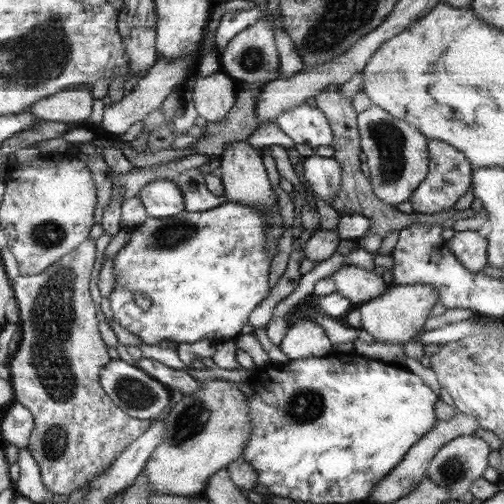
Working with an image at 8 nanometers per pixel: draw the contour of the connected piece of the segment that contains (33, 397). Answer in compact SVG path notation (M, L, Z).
M92 239L85 240L83 244L77 246L69 255L57 260L56 263L48 267L44 272L30 276L20 275L18 277L18 282L14 283L19 308L18 323L21 338L18 340L17 350L8 367L11 370L11 382L14 385L17 402L22 404L27 410L30 410L34 417L35 428L32 430L27 448L31 452L32 458L38 463L44 486L49 492L52 492L52 495L68 494L68 492L72 492L72 490L83 488L83 486L87 484L87 482L90 482L97 474L110 468L114 460L126 450L126 447L130 446L130 444L132 444L134 440L140 438L140 436L143 436L146 433L146 430L151 426L150 421L138 420L137 417L130 416L124 409L114 404L105 392L104 386L101 385L100 373L104 370L106 364L109 364L110 356L108 356L108 348L106 348L107 344L104 344L104 342L102 342L103 338L100 338L100 332L98 332L98 320L96 320L96 308L94 308L92 296L90 296L90 280L92 280L94 264L96 264L95 242L92 241Z

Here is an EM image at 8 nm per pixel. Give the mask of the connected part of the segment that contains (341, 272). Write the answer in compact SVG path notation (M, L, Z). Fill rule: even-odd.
M356 265L341 266L332 278L337 288L335 291L358 305L377 299L389 290L381 276Z

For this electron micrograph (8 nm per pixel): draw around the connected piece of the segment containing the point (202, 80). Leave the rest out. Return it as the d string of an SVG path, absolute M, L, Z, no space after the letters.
M226 72L199 76L193 84L192 102L197 113L207 122L217 123L226 118L234 106L238 82Z

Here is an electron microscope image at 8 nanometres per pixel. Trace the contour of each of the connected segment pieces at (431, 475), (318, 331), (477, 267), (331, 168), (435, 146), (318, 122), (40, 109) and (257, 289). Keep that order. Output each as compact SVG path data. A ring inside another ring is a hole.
M478 436L454 438L434 455L427 468L427 477L434 484L445 486L452 499L461 498L486 470L491 451L488 446Z
M297 316L288 324L279 347L289 360L324 357L332 350L326 331L306 316Z
M456 231L447 247L470 272L480 272L488 265L487 240L478 231Z
M312 155L305 158L304 176L318 198L322 198L325 206L333 201L333 197L341 192L341 183L344 179L344 170L340 162L334 158L322 158Z
M428 139L428 145L429 174L426 175L424 182L417 187L417 190L413 191L413 196L409 200L413 204L413 210L422 214L452 209L454 204L468 192L473 176L470 161L466 160L461 149L436 139Z
M306 102L296 108L283 110L272 122L295 143L306 144L312 149L332 144L333 130L327 116L318 107L307 105Z
M80 85L66 89L65 91L57 91L56 95L49 96L48 99L42 99L38 103L34 103L32 107L23 108L24 114L33 114L42 120L52 122L76 122L78 126L87 125L87 121L92 114L92 86Z
M228 201L222 206L205 210L202 212L188 212L186 210L180 214L166 218L147 218L144 224L136 226L131 231L132 237L126 245L120 249L115 255L114 276L117 276L117 286L113 294L109 296L111 310L114 319L120 322L121 326L129 330L132 334L138 336L143 344L158 344L162 340L180 343L198 342L199 340L224 340L224 338L234 338L240 334L240 330L244 328L244 324L248 322L248 316L252 310L256 310L260 304L268 296L270 282L268 282L268 274L270 274L270 265L272 257L269 255L269 224L267 218L258 209L253 206L242 204L239 202ZM144 293L150 297L151 307L142 309L137 304L136 294Z

